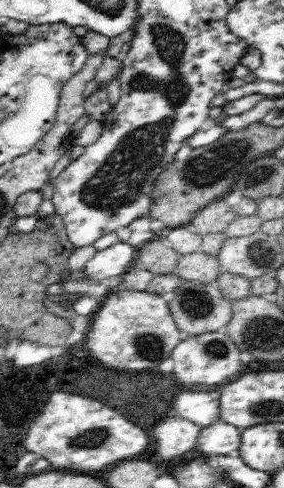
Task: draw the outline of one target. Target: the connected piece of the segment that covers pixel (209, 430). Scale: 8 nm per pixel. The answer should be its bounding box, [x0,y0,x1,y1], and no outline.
[195,421,241,456]

